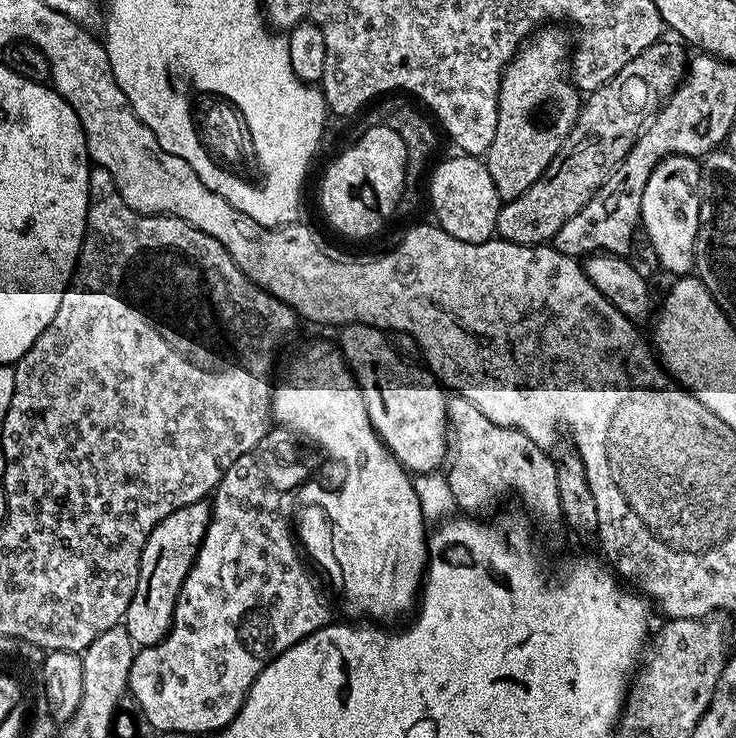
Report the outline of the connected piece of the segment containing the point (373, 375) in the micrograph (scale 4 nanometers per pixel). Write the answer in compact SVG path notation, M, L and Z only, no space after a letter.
M345 324L339 329L338 347L344 355L344 361L352 371L357 386L362 390L362 402L366 402L366 414L380 435L380 441L394 454L394 458L409 473L419 474L439 469L448 455L448 396L439 380L427 367L409 362L399 356L392 347L392 341L385 329L369 324Z

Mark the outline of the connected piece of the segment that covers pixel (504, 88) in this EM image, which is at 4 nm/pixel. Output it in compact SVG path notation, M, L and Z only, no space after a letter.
M544 26L532 33L504 67L498 94L498 130L490 142L486 163L501 201L518 198L550 166L576 124L582 93L570 79L574 40L560 26Z

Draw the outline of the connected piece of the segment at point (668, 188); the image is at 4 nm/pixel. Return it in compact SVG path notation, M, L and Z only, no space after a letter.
M667 156L650 174L646 190L642 190L640 207L640 224L652 243L652 252L656 260L668 272L688 274L693 271L696 254L696 235L698 234L698 210L700 209L700 165L701 161L694 156Z

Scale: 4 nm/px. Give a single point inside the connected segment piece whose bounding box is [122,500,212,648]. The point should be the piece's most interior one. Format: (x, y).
(169, 552)

